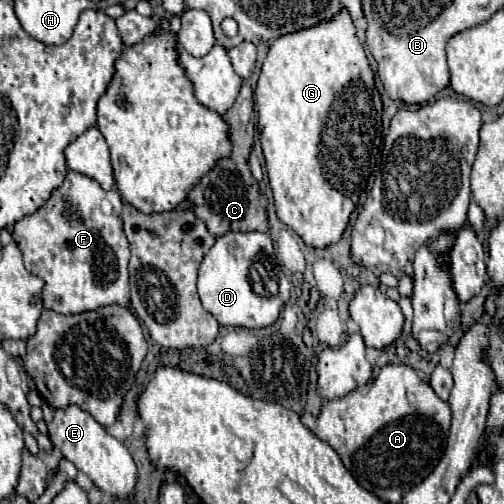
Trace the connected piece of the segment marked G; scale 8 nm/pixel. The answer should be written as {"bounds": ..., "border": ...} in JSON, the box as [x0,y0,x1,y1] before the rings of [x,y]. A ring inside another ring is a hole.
{"bounds":[255,10,381,248],"border":[[[343,10],[331,22],[323,22],[315,28],[301,30],[297,34],[287,34],[287,36],[281,36],[279,40],[275,40],[269,46],[267,58],[263,62],[263,68],[261,68],[261,74],[257,80],[255,102],[257,102],[259,140],[261,140],[261,148],[263,148],[263,156],[265,156],[265,166],[267,166],[269,184],[271,184],[271,192],[273,192],[273,200],[275,200],[277,218],[285,226],[295,230],[301,236],[301,240],[305,242],[305,246],[309,246],[309,248],[325,248],[329,244],[337,244],[343,238],[343,232],[349,224],[351,212],[357,208],[359,196],[367,188],[367,180],[373,172],[373,164],[375,164],[379,146],[381,146],[381,98],[379,98],[379,90],[375,88],[375,82],[373,82],[373,70],[369,66],[365,48],[361,46],[361,42],[355,36],[355,26],[353,26],[353,20],[349,18],[349,14]]]}

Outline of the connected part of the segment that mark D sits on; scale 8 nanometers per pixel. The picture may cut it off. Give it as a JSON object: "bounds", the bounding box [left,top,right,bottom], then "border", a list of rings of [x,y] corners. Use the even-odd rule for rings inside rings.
{"bounds":[197,232,291,328],"border":[[[227,232],[205,254],[201,268],[199,268],[197,292],[203,302],[203,308],[211,312],[221,326],[233,326],[233,328],[271,326],[277,320],[283,304],[289,300],[291,284],[283,272],[279,272],[277,296],[261,298],[253,292],[249,284],[249,270],[255,258],[261,254],[261,250],[265,250],[265,244],[269,244],[269,250],[271,250],[271,238],[263,232]]]}

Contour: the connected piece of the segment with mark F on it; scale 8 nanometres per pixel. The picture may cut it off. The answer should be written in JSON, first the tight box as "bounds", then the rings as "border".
{"bounds":[13,170,131,314],"border":[[[69,170],[61,188],[57,188],[51,198],[33,214],[23,216],[15,222],[13,240],[17,242],[19,250],[23,252],[25,268],[39,276],[45,282],[43,292],[39,292],[31,302],[41,302],[43,308],[51,308],[59,314],[79,314],[89,312],[109,304],[129,306],[129,276],[127,264],[131,258],[129,244],[123,232],[121,220],[121,196],[117,190],[103,190],[99,182],[93,178]]]}

